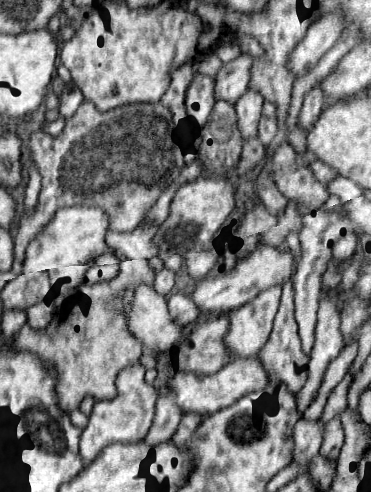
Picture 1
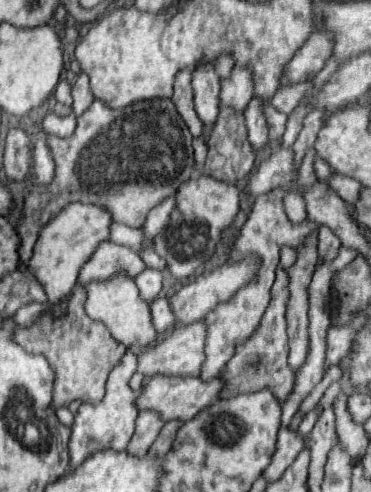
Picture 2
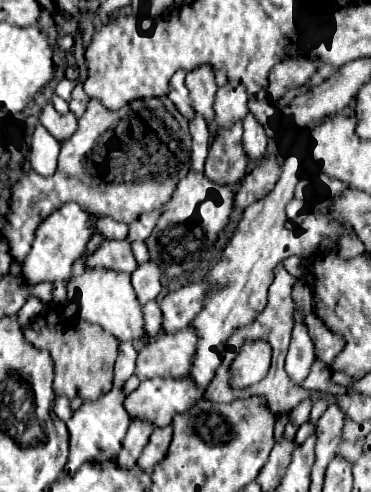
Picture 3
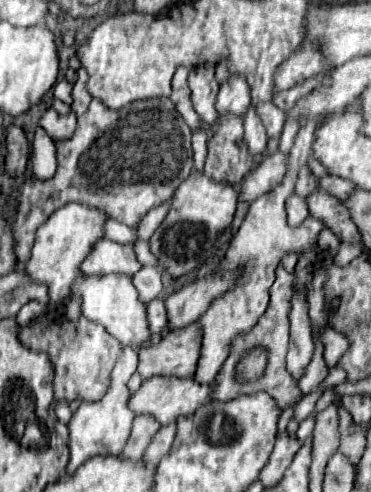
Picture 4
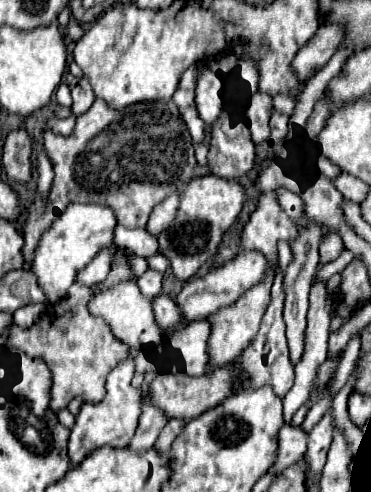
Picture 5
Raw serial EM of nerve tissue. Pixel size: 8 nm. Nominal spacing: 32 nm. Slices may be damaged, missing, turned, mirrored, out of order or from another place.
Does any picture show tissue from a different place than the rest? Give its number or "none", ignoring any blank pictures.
none

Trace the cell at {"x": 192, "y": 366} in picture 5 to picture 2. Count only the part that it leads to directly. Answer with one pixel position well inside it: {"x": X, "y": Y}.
{"x": 184, "y": 351}

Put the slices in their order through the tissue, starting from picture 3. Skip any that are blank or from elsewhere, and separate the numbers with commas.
3, 4, 2, 5, 1

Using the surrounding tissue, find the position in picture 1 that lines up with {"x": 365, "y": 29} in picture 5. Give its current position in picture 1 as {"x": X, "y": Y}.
{"x": 353, "y": 31}

